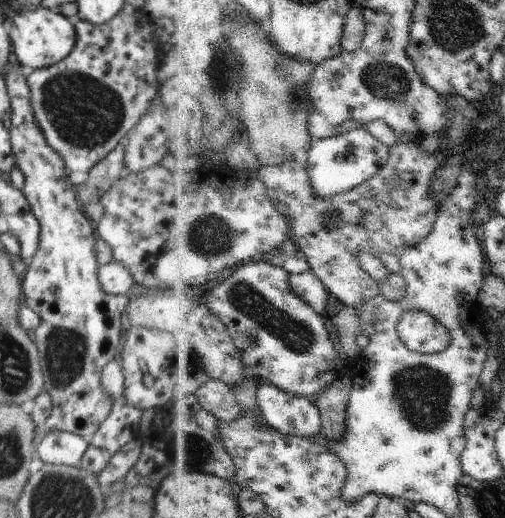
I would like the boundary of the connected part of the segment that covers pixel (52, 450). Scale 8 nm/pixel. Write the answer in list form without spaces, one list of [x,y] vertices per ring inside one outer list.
[[[48,431],[36,441],[38,455],[45,463],[79,467],[88,441],[64,431]]]

